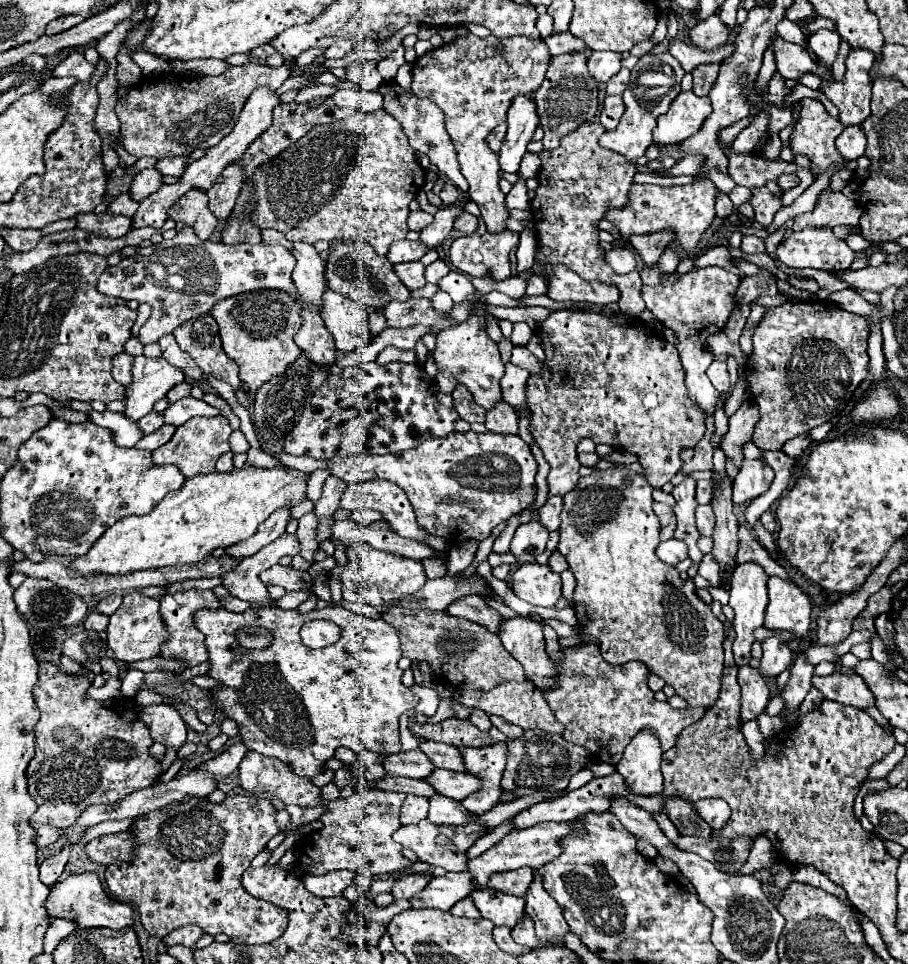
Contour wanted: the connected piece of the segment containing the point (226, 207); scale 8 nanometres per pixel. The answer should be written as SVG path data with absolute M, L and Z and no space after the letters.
M232 165L226 167L220 175L220 179L212 185L212 189L208 189L208 203L210 203L210 211L218 217L224 219L226 215L232 213L238 193L242 191L242 181L246 181L246 173L242 173L240 165Z

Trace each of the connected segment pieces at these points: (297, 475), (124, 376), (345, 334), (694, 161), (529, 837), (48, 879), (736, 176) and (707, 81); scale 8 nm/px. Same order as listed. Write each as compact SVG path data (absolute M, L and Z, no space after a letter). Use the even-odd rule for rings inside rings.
M244 465L242 469L234 469L232 473L210 473L210 475L198 475L192 479L186 479L182 489L166 495L148 515L128 515L122 521L114 523L106 533L90 547L88 553L82 557L74 557L72 569L80 575L130 575L136 571L146 569L160 569L176 563L198 563L212 555L218 547L230 547L238 541L244 541L246 537L254 535L260 523L268 519L278 507L284 505L296 505L306 497L306 479L310 475L296 471L296 469L262 469Z
M118 353L118 357L114 357L112 361L112 377L122 383L124 387L130 385L130 367L132 367L134 357L126 355L126 353Z
M328 289L322 299L320 315L340 351L352 353L372 341L368 313L344 295Z
M686 155L684 159L680 159L674 167L670 169L660 169L656 171L656 175L660 177L678 177L678 175L696 175L698 169L702 167L702 155Z
M568 821L568 823L542 823L542 825L534 825L528 829L520 829L520 831L510 831L500 843L496 843L488 851L484 851L482 855L470 859L468 873L474 877L478 887L486 887L486 881L490 879L492 873L512 871L512 869L520 869L520 867L538 869L538 867L546 865L548 861L552 861L560 853L558 839L568 835L570 827L572 827L572 823Z
M73 844L64 847L58 854L53 855L39 866L39 878L48 887L53 886L64 872L72 846Z
M732 143L724 147L724 153L730 161L730 177L736 181L736 185L744 185L750 189L764 187L766 181L778 181L780 175L796 173L798 169L810 169L810 159L802 157L802 153L794 153L794 161L784 161L780 157L766 159L756 151L736 153L732 149Z
M708 63L708 65L698 65L692 75L694 75L694 87L692 91L696 95L708 95L708 91L712 89L716 77L718 77L718 69L720 63Z

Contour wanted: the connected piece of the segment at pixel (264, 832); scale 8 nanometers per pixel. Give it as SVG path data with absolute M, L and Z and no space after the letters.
M230 795L222 803L212 803L208 797L186 797L178 805L140 815L128 833L134 837L132 861L108 865L106 885L114 899L132 905L140 913L140 923L148 935L162 939L172 929L182 925L198 925L208 935L226 933L236 945L260 945L278 939L286 931L286 911L278 907L262 907L262 901L250 897L242 889L240 877L250 867L250 861L264 851L266 843L278 833L274 823L276 809L262 795Z

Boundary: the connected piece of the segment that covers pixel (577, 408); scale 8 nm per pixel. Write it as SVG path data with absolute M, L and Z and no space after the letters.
M572 309L552 311L550 317L540 323L538 337L546 351L546 369L528 379L528 407L532 411L530 433L550 465L550 495L566 495L576 487L581 467L576 447L584 437L592 439L594 443L612 445L618 451L638 455L652 487L660 489L664 483L668 483L680 471L680 449L696 447L706 431L702 411L686 393L684 369L676 347L666 343L656 331L642 325L642 321L636 317Z

